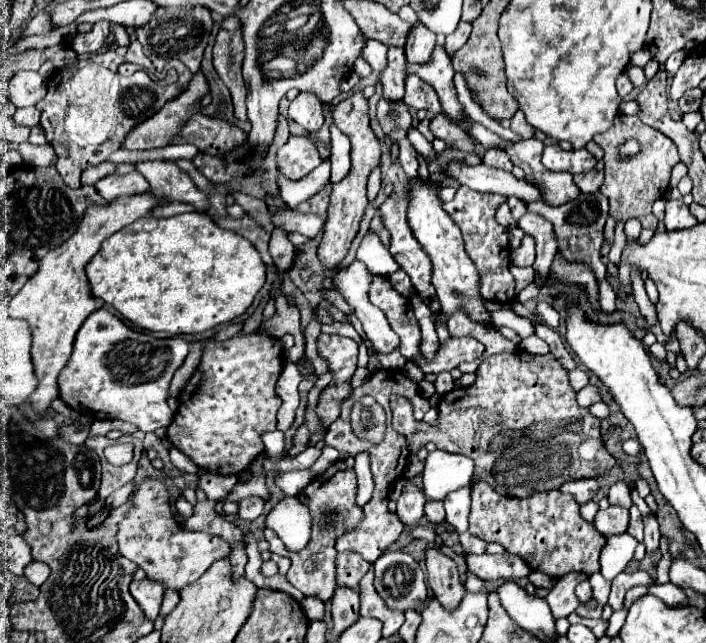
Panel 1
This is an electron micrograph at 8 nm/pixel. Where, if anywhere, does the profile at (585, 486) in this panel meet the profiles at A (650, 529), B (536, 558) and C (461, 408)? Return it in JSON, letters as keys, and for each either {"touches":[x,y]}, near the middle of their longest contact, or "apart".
{"A":"apart","B":{"touches":[570,495]},"C":{"touches":[578,478]}}

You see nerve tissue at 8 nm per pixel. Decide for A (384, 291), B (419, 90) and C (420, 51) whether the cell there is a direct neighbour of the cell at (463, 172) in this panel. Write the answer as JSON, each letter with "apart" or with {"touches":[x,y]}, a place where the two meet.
{"A":"apart","B":"apart","C":"apart"}

